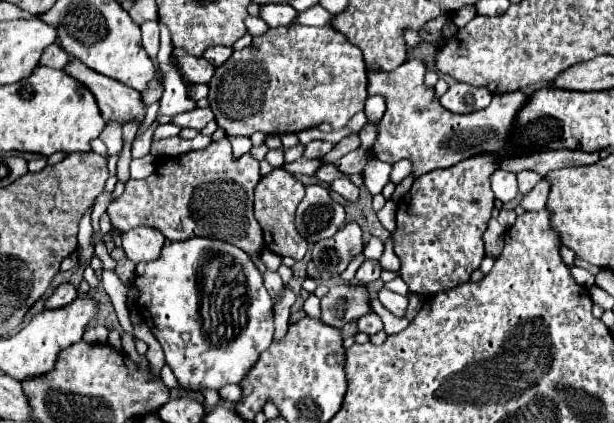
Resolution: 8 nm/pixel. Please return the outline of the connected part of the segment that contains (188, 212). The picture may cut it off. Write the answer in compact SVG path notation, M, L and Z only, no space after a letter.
M219 139L207 149L169 157L147 179L127 181L123 195L107 207L107 215L121 233L135 225L153 225L169 241L215 237L237 245L249 255L261 255L263 233L253 217L253 189L259 179L259 161L249 153L233 159L231 143Z

